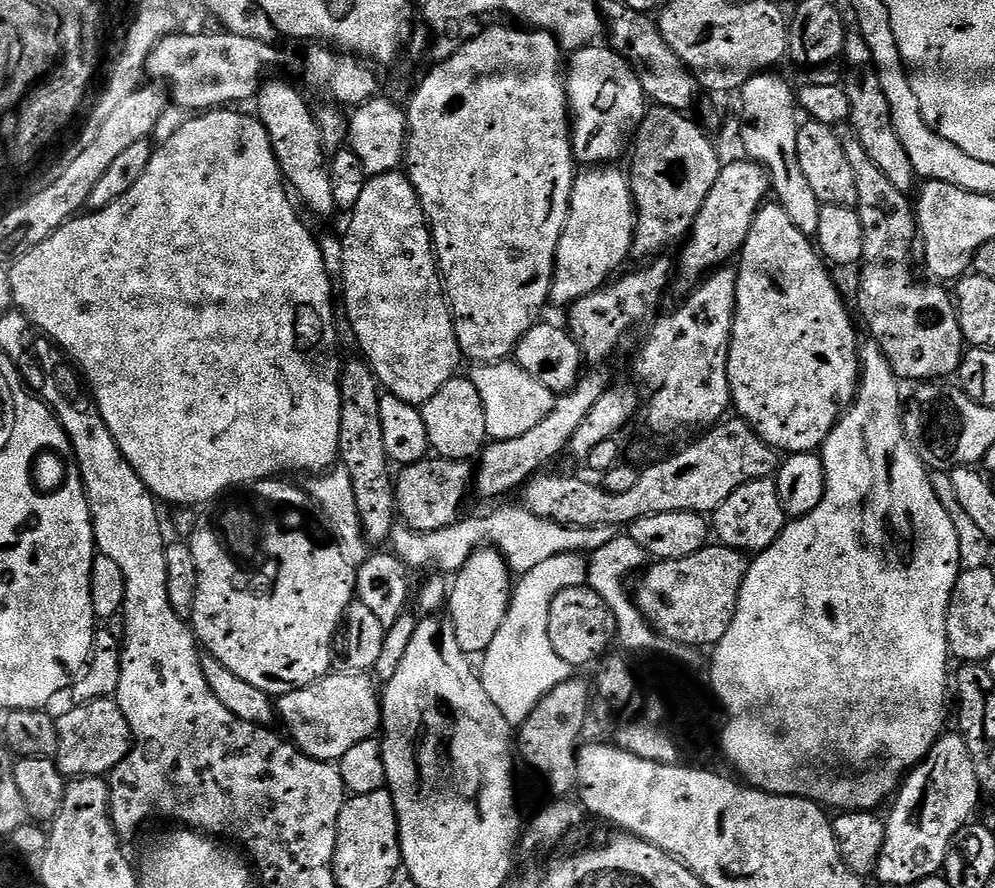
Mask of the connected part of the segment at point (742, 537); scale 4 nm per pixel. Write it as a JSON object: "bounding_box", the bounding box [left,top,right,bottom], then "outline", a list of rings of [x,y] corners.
{"bounding_box":[710,478,785,554],"outline":[[[772,478],[746,482],[746,486],[734,490],[734,494],[730,494],[730,498],[726,498],[726,502],[722,502],[722,506],[710,516],[715,539],[717,536],[723,547],[737,548],[745,554],[759,554],[769,548],[784,531],[785,523],[784,507]]]}

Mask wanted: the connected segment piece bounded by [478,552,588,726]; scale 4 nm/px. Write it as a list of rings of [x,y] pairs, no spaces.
[[[578,552],[557,554],[555,558],[549,558],[548,561],[534,566],[534,570],[523,573],[515,581],[512,601],[506,605],[502,626],[496,629],[494,642],[490,642],[488,649],[483,652],[484,669],[481,667],[478,672],[486,694],[490,694],[490,702],[494,702],[494,706],[502,714],[502,718],[506,718],[508,724],[523,724],[524,719],[536,709],[538,702],[546,698],[546,694],[550,694],[562,682],[573,679],[574,670],[569,664],[562,662],[562,658],[554,654],[554,646],[550,646],[550,606],[554,598],[562,594],[562,590],[582,588],[587,582],[588,561]]]

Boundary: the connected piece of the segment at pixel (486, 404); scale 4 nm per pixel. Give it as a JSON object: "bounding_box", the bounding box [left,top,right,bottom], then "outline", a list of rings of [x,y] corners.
{"bounding_box":[470,359,554,440],"outline":[[[511,359],[501,360],[498,364],[478,364],[471,369],[470,378],[474,386],[478,386],[478,394],[482,394],[482,410],[486,410],[486,430],[492,440],[509,440],[518,438],[518,434],[526,434],[533,426],[538,426],[552,413],[554,394],[542,386],[542,382],[534,382],[522,366]]]}

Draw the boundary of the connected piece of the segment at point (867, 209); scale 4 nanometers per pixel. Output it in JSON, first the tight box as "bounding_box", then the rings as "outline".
{"bounding_box":[843,134,966,382],"outline":[[[854,134],[843,137],[846,162],[854,170],[854,182],[858,186],[860,199],[858,211],[864,231],[864,261],[860,272],[860,312],[872,331],[871,339],[879,344],[884,357],[890,362],[894,374],[901,381],[936,382],[941,378],[952,378],[959,373],[960,363],[966,351],[960,316],[956,313],[956,301],[947,287],[936,282],[912,284],[912,247],[918,244],[918,229],[914,204],[905,193],[899,192],[890,178],[870,162],[870,154],[862,150],[862,142]]]}

